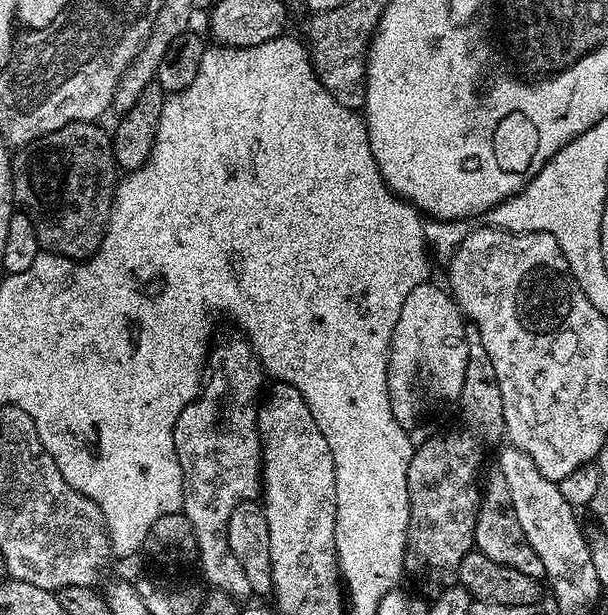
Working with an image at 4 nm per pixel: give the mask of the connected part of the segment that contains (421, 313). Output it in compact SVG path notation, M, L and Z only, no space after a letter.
M429 281L410 289L406 301L402 301L402 313L398 313L398 323L394 325L392 344L388 350L388 396L392 418L409 429L415 428L415 423L423 415L447 403L455 404L466 377L466 320L451 294L443 286L435 287L434 283Z

